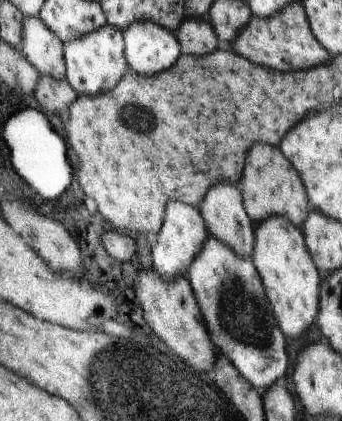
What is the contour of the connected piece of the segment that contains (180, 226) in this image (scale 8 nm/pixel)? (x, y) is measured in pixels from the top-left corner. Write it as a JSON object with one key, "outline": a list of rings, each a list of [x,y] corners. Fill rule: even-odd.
{"outline":[[[174,200],[174,204],[170,204],[170,208],[166,208],[166,220],[164,220],[160,232],[156,238],[152,239],[153,268],[166,280],[177,279],[178,275],[186,274],[192,266],[193,260],[200,254],[208,236],[208,226],[205,224],[199,207]]]}

